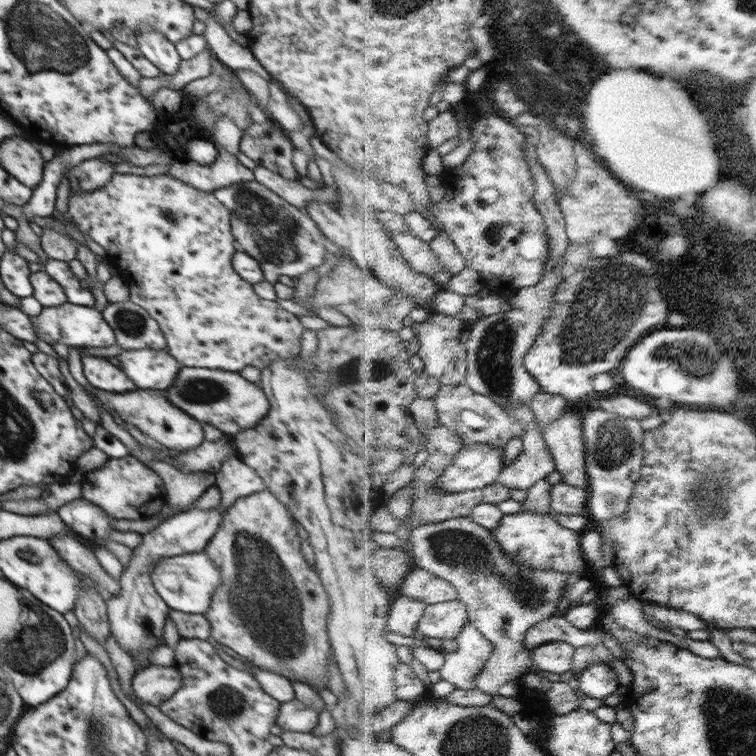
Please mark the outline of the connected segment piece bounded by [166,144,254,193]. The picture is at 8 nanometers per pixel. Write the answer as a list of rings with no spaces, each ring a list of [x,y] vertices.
[[[217,146],[218,156],[213,164],[201,166],[186,158],[171,160],[170,171],[166,175],[195,186],[204,192],[214,192],[216,189],[239,182],[254,181],[252,170],[243,166],[236,156],[226,149]]]

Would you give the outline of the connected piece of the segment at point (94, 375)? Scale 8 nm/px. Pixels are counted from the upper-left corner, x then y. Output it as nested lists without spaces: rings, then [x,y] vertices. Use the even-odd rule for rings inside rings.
[[[82,356],[84,376],[99,390],[109,393],[124,394],[137,389],[132,380],[118,366],[100,356]]]

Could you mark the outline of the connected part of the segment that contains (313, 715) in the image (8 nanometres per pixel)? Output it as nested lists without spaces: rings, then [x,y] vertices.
[[[294,698],[290,702],[283,702],[276,716],[276,724],[284,731],[309,734],[319,723],[319,709],[310,707],[306,703]]]

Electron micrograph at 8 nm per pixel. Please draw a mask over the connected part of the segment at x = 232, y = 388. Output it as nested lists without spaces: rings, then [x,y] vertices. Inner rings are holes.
[[[182,367],[178,371],[176,381],[166,392],[169,402],[180,407],[183,412],[190,414],[201,425],[210,424],[218,428],[223,434],[238,436],[245,429],[252,429],[252,426],[259,425],[270,411],[268,396],[264,393],[261,386],[248,382],[246,378],[240,376],[239,372]]]

